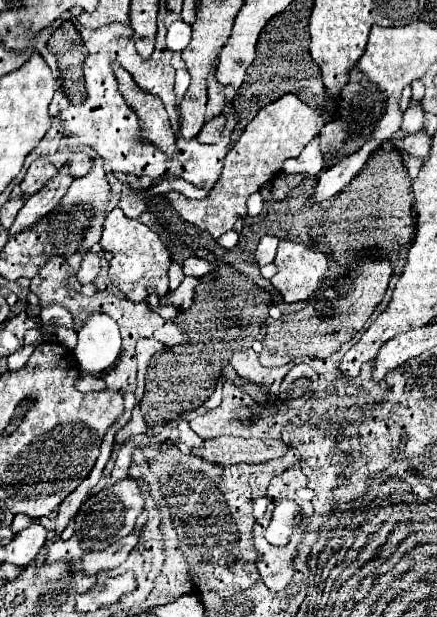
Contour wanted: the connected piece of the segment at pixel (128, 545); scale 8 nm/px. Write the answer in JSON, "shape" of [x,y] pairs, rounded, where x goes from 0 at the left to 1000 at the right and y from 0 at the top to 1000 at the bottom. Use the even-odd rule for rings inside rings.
{"shape":[[[323,854],[304,857],[304,864],[295,864],[286,874],[259,880],[259,887],[240,890],[240,893],[213,893],[213,896],[195,896],[185,903],[185,916],[195,932],[222,932],[249,922],[263,922],[268,916],[277,916],[291,900],[304,893],[304,887],[314,883],[323,867]]]}

